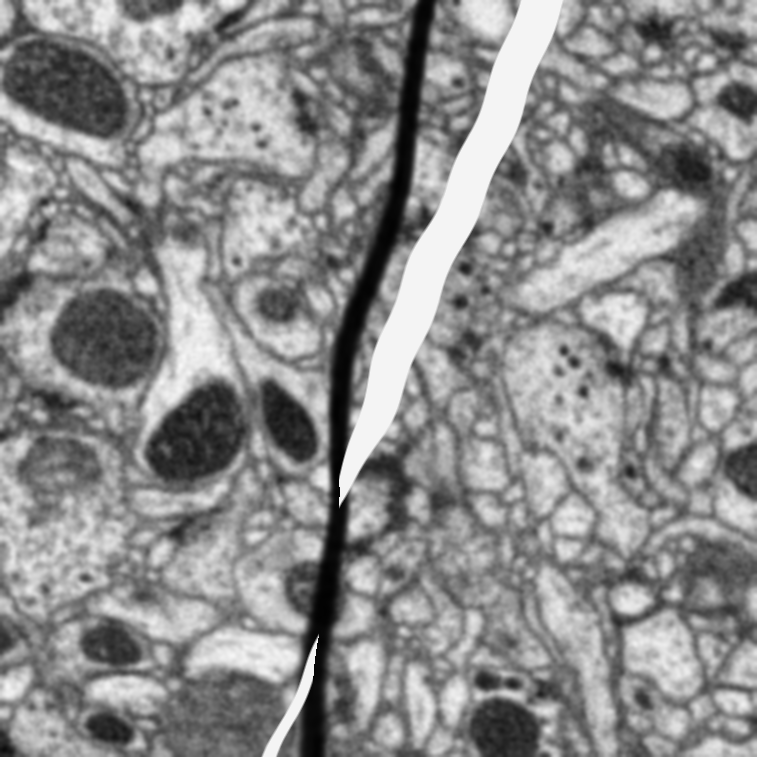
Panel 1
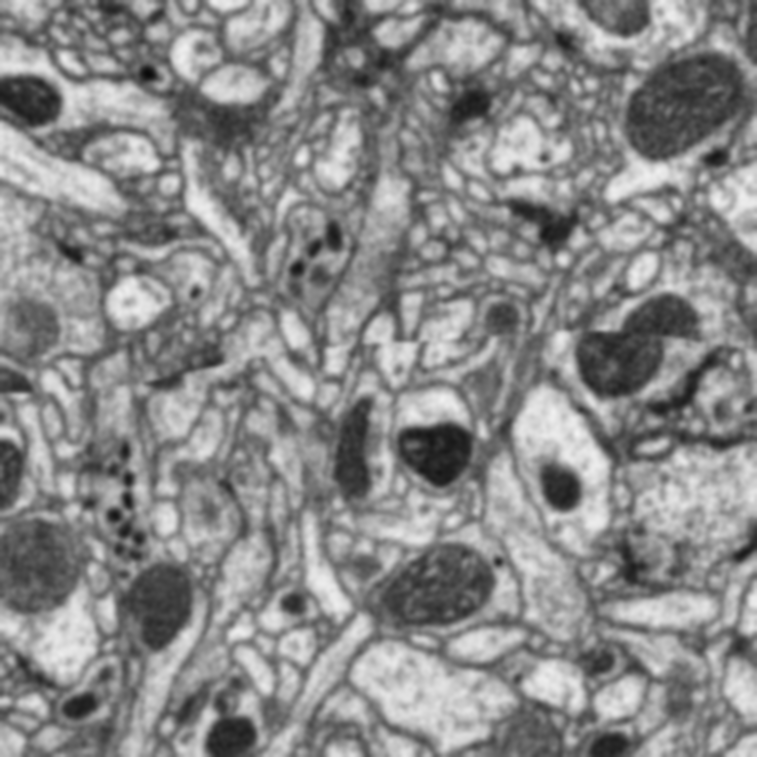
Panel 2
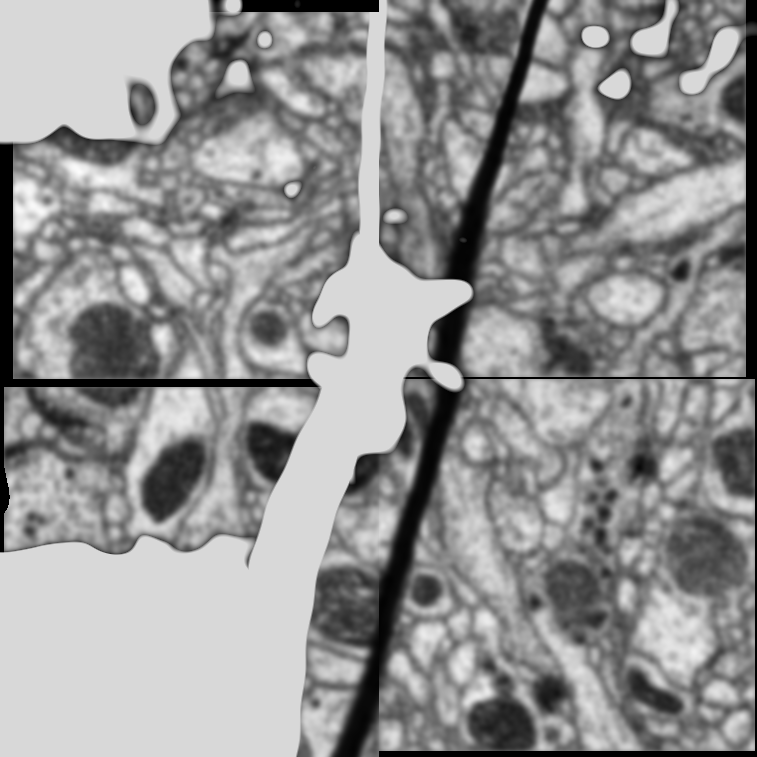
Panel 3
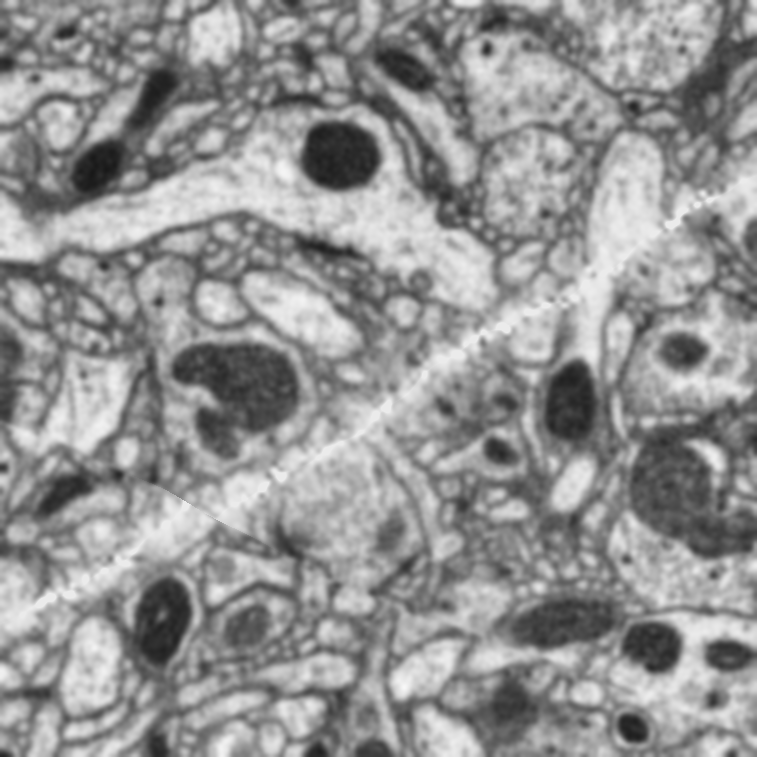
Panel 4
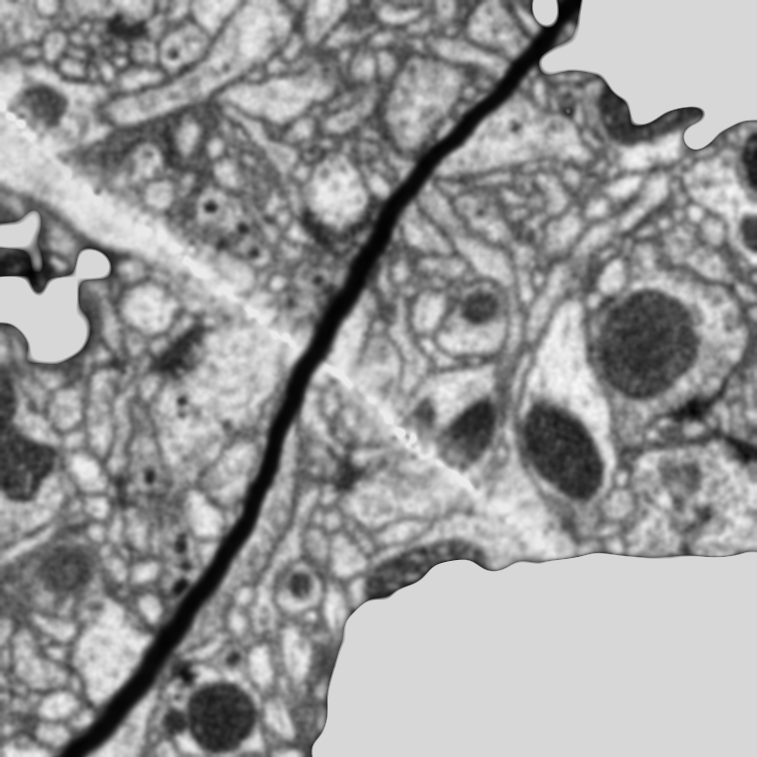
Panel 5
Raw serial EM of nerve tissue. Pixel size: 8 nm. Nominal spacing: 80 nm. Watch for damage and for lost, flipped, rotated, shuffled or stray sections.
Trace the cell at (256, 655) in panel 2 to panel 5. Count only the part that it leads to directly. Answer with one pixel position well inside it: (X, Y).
(261, 671)

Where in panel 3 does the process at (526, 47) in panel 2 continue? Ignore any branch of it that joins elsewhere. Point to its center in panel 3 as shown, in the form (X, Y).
(303, 102)

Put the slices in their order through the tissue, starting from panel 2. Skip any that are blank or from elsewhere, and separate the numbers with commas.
2, 3, 5, 1, 4

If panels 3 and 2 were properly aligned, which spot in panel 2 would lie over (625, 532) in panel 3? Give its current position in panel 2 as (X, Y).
(108, 542)

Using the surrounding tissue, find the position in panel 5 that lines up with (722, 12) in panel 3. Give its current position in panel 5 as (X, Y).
(58, 25)

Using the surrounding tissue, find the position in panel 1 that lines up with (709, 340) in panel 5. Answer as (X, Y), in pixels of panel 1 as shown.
(45, 335)

